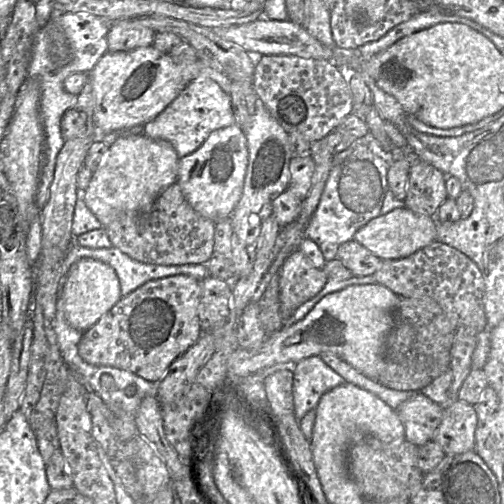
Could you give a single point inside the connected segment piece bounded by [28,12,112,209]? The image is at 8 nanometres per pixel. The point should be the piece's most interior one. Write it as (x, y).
(55, 55)

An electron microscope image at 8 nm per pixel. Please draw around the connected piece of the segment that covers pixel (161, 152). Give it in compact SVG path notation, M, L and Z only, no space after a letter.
M123 132L102 157L81 197L103 228L123 213L147 213L159 195L177 182L179 160L168 141Z

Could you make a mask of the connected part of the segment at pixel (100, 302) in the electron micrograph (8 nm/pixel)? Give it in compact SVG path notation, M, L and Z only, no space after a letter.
M83 258L73 264L66 273L66 280L62 287L65 317L73 328L83 333L111 310L121 298L118 276L106 263L92 258Z

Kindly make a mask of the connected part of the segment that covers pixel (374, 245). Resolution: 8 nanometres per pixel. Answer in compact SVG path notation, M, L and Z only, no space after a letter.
M404 206L370 220L355 233L353 239L382 260L400 259L436 241L436 223L435 217L413 212Z

